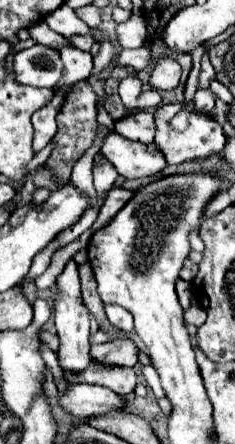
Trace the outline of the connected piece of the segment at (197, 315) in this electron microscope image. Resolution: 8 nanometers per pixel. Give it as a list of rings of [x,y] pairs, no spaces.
[[[190,306],[188,310],[184,310],[184,322],[186,324],[200,326],[200,324],[204,324],[204,320],[206,320],[206,312],[198,306]]]

